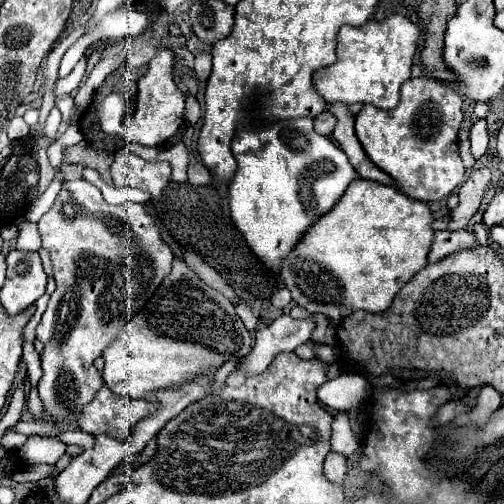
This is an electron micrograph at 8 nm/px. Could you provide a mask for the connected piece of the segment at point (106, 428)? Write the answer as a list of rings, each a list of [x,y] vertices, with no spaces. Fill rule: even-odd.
[[[102,385],[96,397],[78,413],[78,429],[90,435],[110,435],[118,441],[128,441],[136,425],[158,409],[148,399],[118,397],[106,385]]]

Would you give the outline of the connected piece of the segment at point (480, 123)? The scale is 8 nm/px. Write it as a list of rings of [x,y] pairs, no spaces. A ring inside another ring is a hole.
[[[478,119],[474,127],[470,129],[470,143],[472,143],[472,155],[474,159],[480,159],[488,149],[487,121]]]

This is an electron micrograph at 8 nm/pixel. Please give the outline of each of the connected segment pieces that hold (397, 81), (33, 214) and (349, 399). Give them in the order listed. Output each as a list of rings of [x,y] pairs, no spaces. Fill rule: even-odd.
[[[390,15],[384,21],[368,21],[364,27],[344,25],[338,33],[336,63],[314,73],[316,91],[328,101],[355,103],[350,113],[359,113],[363,104],[372,103],[380,109],[394,109],[400,101],[400,85],[410,79],[410,67],[418,47],[420,27],[404,15]]]
[[[54,179],[44,194],[29,206],[29,209],[25,214],[26,219],[37,223],[42,215],[50,209],[60,192],[61,187],[62,183],[59,180]]]
[[[346,371],[336,379],[326,381],[318,389],[318,401],[332,411],[350,411],[370,395],[370,383],[360,373]]]

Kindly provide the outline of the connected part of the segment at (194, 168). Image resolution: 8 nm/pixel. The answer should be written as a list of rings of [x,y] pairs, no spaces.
[[[200,161],[188,163],[188,181],[192,185],[208,185],[210,179],[212,179],[210,177],[210,171]]]

